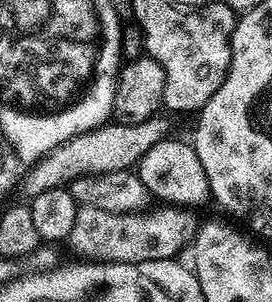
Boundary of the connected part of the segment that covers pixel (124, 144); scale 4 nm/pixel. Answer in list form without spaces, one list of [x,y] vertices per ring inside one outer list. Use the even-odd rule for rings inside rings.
[[[153,117],[141,123],[109,121],[103,127],[95,127],[58,145],[35,166],[29,168],[22,180],[22,191],[25,191],[25,196],[31,197],[46,193],[46,189],[68,187],[75,179],[84,175],[105,175],[135,168],[141,157],[169,134],[167,121],[160,118]]]

